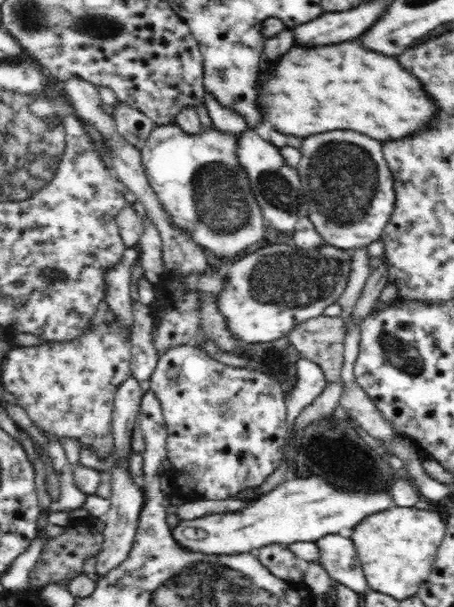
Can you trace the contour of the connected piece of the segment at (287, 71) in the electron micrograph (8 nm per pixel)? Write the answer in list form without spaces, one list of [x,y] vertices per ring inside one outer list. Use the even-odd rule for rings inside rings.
[[[358,40],[322,46],[322,48],[292,48],[286,56],[278,60],[274,68],[262,74],[260,86],[260,113],[269,120],[276,130],[286,135],[306,138],[330,130],[356,130],[372,136],[374,140],[400,140],[426,130],[436,116],[436,104],[428,100],[420,80],[406,72],[394,58],[380,56],[376,52],[360,50],[364,48]]]

